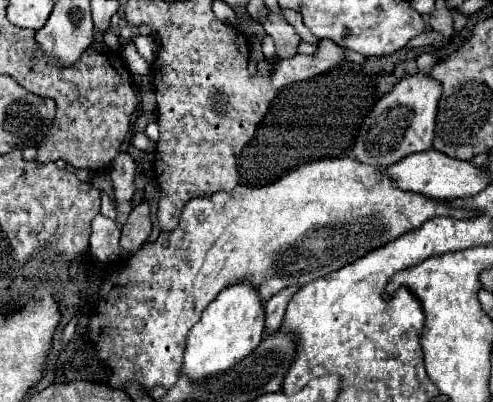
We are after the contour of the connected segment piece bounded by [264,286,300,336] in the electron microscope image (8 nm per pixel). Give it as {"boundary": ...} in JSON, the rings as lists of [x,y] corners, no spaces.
{"boundary":[[[288,286],[288,288],[284,288],[282,292],[278,292],[276,296],[272,296],[270,302],[264,304],[264,308],[266,308],[266,330],[264,330],[264,334],[266,334],[266,336],[268,336],[268,334],[274,334],[274,332],[280,328],[282,318],[284,318],[284,312],[286,312],[286,304],[288,304],[288,300],[292,298],[292,294],[294,294],[298,288],[300,288],[300,286]]]}

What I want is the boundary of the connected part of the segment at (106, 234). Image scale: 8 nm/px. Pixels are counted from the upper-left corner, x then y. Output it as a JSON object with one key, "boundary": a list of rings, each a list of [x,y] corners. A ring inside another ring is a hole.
{"boundary":[[[98,214],[92,220],[92,236],[90,236],[90,254],[94,262],[106,264],[120,254],[120,228],[114,220]]]}

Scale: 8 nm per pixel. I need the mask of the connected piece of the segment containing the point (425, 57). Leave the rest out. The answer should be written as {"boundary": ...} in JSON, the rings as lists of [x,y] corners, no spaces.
{"boundary":[[[429,53],[421,54],[416,60],[416,64],[419,71],[421,71],[426,75],[429,74],[431,68],[436,62],[437,62],[437,59],[432,54],[429,54]]]}

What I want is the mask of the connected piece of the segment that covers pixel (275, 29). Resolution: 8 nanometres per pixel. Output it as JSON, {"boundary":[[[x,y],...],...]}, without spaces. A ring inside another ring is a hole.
{"boundary":[[[270,14],[264,24],[264,30],[274,38],[276,54],[280,58],[284,58],[286,54],[296,54],[296,48],[300,44],[300,36],[280,14]]]}

